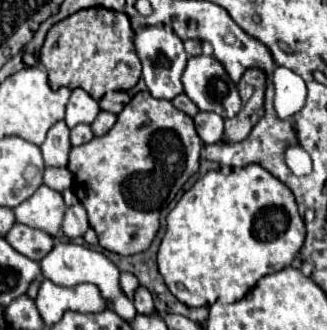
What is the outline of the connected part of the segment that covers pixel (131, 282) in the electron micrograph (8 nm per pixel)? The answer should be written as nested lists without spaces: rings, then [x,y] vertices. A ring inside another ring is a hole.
[[[124,271],[124,273],[122,273],[122,277],[120,277],[120,285],[122,285],[124,293],[128,293],[128,297],[132,299],[132,293],[136,291],[136,285],[140,285],[140,283],[138,283],[138,279],[136,279],[132,273]]]

